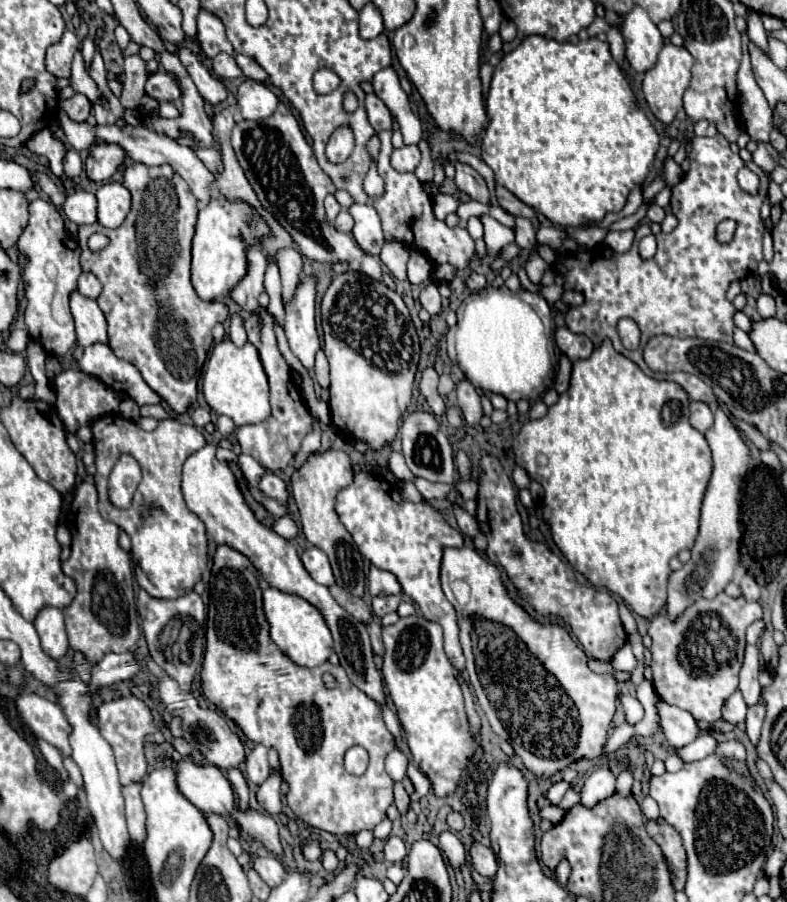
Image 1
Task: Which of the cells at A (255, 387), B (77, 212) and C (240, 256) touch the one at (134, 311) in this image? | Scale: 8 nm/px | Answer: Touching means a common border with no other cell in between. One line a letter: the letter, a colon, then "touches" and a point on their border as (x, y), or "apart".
A: touches (204, 364)
B: touches (88, 223)
C: touches (190, 263)

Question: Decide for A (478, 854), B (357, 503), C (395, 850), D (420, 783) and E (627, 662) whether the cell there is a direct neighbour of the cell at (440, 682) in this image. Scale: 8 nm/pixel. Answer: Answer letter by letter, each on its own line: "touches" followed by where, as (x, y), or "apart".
A: apart
B: touches (442, 634)
C: apart
D: touches (422, 772)
E: apart

